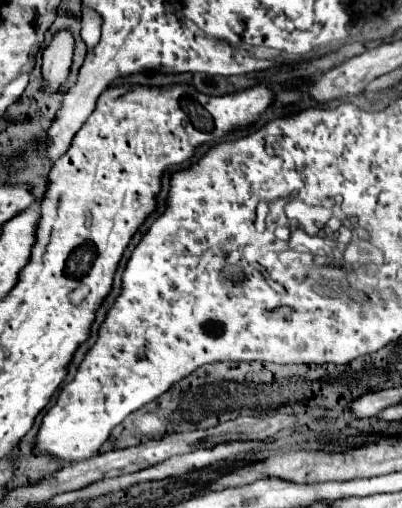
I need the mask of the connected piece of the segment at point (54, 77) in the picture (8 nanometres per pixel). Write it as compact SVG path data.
M61 29L53 35L51 43L43 51L43 79L49 89L57 89L69 73L75 39L71 31Z

